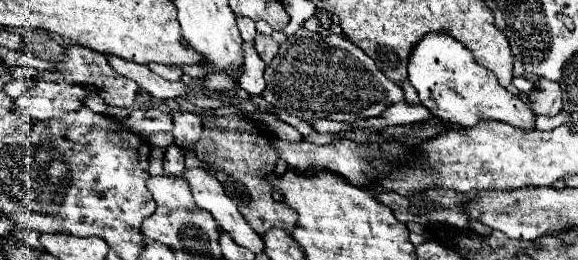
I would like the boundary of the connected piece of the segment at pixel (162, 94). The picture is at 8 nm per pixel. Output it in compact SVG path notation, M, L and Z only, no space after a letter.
M106 55L106 57L120 75L134 79L144 91L148 91L156 99L176 99L176 97L184 97L184 95L194 95L194 89L190 89L182 81L168 83L166 79L156 77L146 65L138 65L138 63L132 63L132 61L126 61L120 57L112 57L112 55Z

